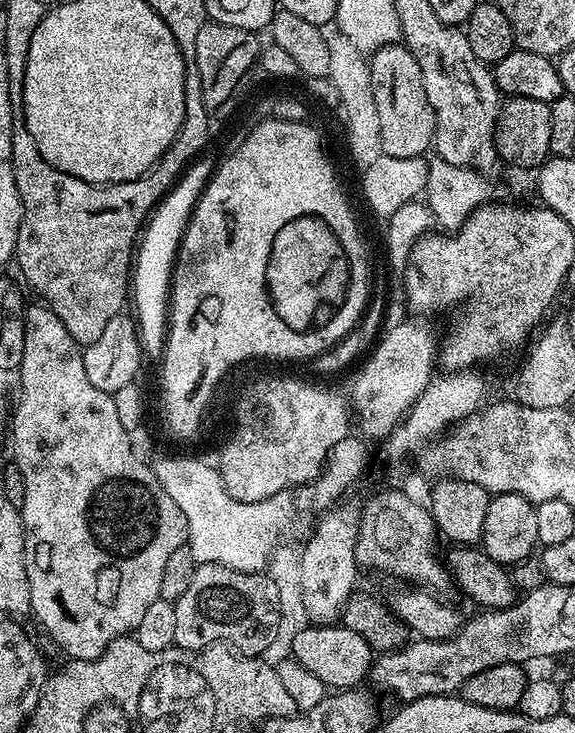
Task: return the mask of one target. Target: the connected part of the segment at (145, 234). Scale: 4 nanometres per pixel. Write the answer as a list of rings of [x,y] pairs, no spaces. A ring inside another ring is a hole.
[[[200,158],[195,161],[176,181],[171,192],[164,197],[156,206],[156,211],[152,213],[146,227],[142,232],[142,239],[138,244],[138,251],[134,256],[134,300],[136,296],[135,319],[138,321],[138,335],[140,337],[140,346],[145,357],[156,356],[163,357],[164,346],[166,343],[166,301],[170,296],[170,277],[174,271],[174,261],[178,255],[178,249],[185,228],[188,227],[189,219],[192,215],[192,209],[196,203],[193,197],[197,197],[197,189],[204,184],[204,178],[209,172],[209,159]]]

